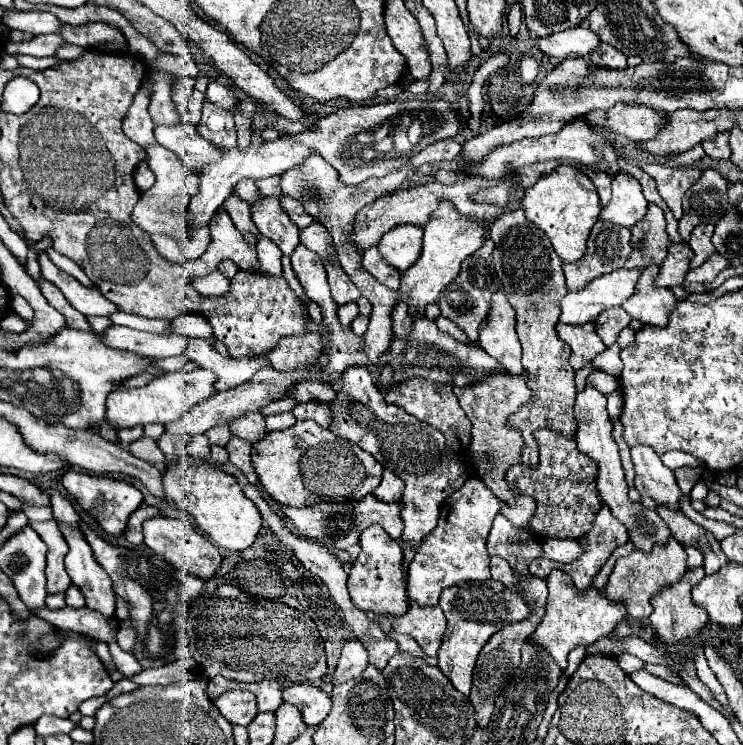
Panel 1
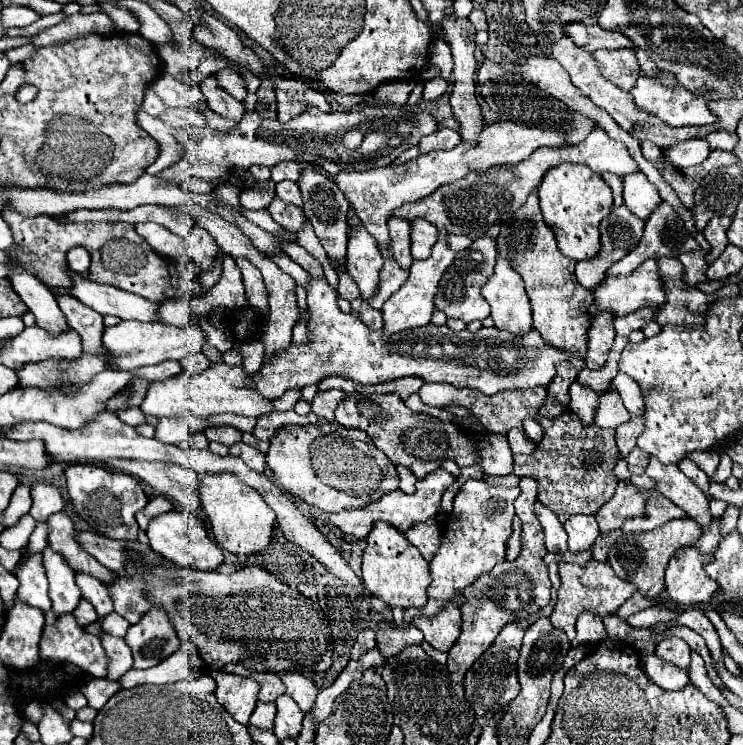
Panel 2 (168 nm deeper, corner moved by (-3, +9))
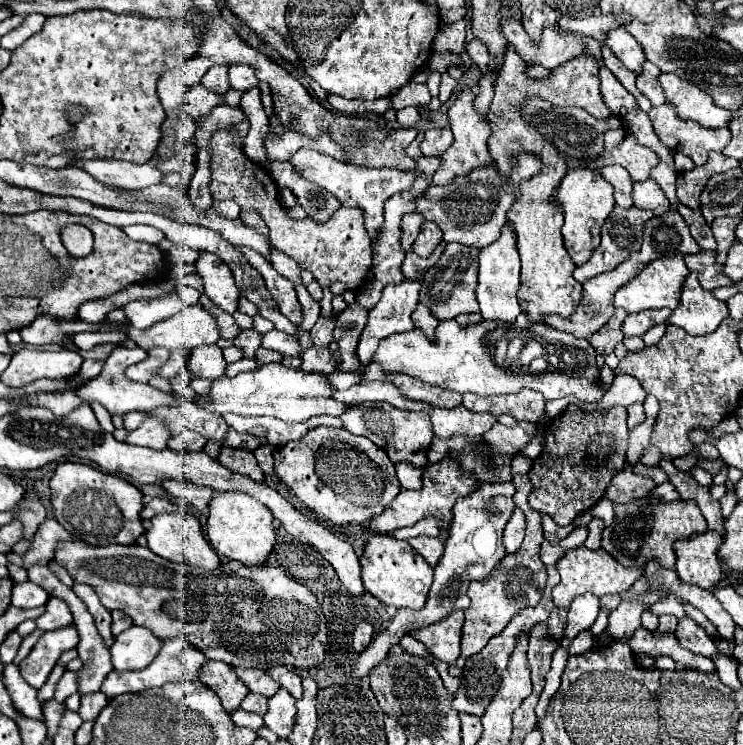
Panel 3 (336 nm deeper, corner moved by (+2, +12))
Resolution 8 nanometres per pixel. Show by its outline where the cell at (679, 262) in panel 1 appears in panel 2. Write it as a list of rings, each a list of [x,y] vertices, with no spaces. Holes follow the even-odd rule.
[[[703,249],[699,251],[689,251],[689,253],[683,253],[679,257],[679,261],[685,265],[685,283],[689,283],[689,287],[697,287],[701,283],[707,283],[707,261],[705,261],[707,253]]]

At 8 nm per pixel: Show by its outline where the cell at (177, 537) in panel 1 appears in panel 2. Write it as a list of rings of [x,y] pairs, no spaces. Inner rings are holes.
[[[169,511],[159,517],[153,517],[147,527],[147,537],[149,537],[149,545],[155,553],[163,555],[165,559],[169,559],[177,565],[211,571],[223,563],[223,553],[221,553],[219,545],[209,537],[203,521],[195,513]]]

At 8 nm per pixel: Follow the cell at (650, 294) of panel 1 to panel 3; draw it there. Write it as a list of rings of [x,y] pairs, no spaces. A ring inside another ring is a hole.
[[[690,272],[688,280],[684,280],[680,304],[670,314],[668,324],[680,326],[694,336],[702,336],[712,334],[726,316],[726,304],[716,300],[708,290],[702,290],[696,272]]]

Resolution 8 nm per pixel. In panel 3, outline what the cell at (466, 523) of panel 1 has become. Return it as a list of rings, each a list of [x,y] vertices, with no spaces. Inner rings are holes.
[[[502,482],[502,484],[480,484],[474,492],[468,496],[462,496],[452,508],[452,520],[446,528],[446,544],[444,554],[438,560],[434,568],[434,584],[430,588],[428,600],[422,610],[401,608],[389,624],[384,626],[380,634],[374,636],[370,646],[358,654],[354,668],[350,670],[352,678],[364,678],[374,668],[374,664],[380,664],[384,656],[388,656],[388,650],[400,642],[400,636],[406,632],[412,632],[416,628],[428,626],[436,620],[442,620],[454,610],[466,610],[470,606],[470,600],[466,596],[468,584],[474,580],[484,580],[484,576],[490,576],[490,572],[496,568],[496,564],[506,556],[506,548],[502,544],[502,530],[508,522],[508,518],[514,512],[514,484]]]

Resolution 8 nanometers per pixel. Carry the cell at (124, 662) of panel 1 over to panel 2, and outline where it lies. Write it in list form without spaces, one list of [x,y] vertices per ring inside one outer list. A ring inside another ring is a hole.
[[[101,635],[101,645],[107,655],[107,679],[117,681],[125,671],[131,669],[133,657],[131,651],[125,643],[123,637],[113,637],[113,635]]]

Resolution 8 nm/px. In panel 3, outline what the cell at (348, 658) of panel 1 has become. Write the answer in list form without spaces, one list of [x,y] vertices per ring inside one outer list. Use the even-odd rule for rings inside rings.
[[[360,622],[356,626],[356,630],[354,630],[354,644],[352,644],[354,650],[356,652],[362,652],[370,644],[372,636],[374,636],[374,628],[368,622]]]

